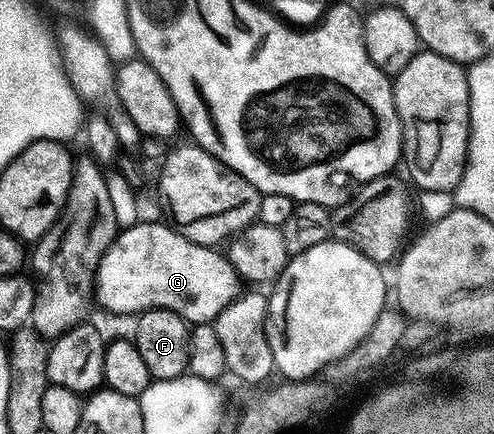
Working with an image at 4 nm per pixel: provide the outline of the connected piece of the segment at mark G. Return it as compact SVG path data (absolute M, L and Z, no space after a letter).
M140 221L122 228L115 236L95 274L98 306L100 303L115 315L130 317L153 309L169 309L188 324L211 323L225 305L241 294L239 274L222 250L189 241L174 226L164 223Z

